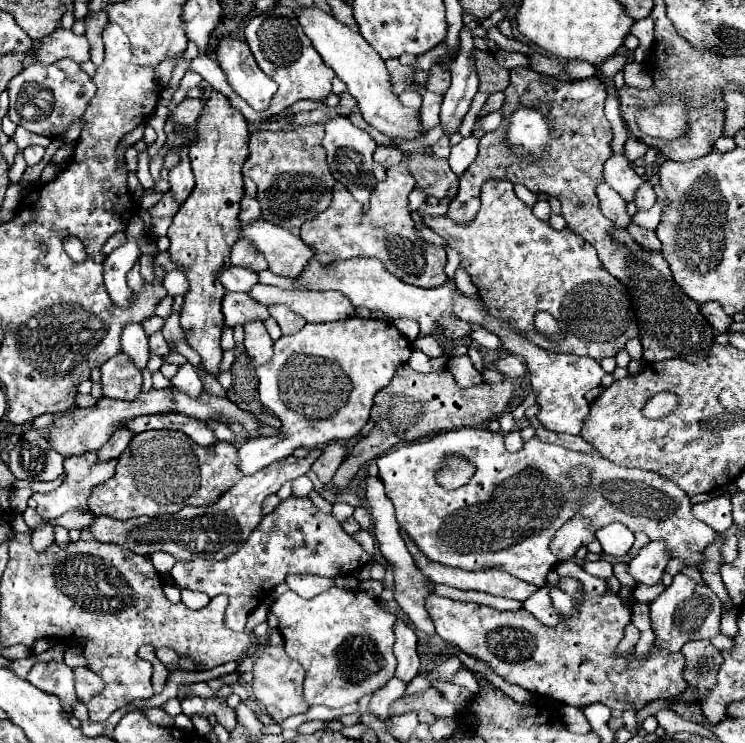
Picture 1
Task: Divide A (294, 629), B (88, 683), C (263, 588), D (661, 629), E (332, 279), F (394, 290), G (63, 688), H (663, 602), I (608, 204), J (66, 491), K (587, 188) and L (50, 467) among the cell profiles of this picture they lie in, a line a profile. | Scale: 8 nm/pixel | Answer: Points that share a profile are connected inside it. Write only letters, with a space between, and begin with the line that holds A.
A
B
C
D H
E F
G
I
J
K
L

